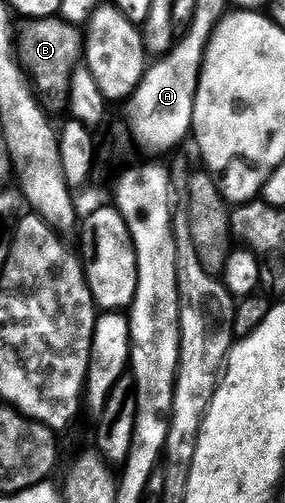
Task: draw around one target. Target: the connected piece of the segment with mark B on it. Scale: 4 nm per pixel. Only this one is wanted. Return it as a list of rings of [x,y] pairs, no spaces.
[[[47,16],[44,20],[28,19],[23,29],[17,32],[17,59],[24,72],[27,73],[31,87],[34,88],[39,103],[47,109],[48,113],[56,114],[68,107],[71,98],[71,75],[80,67],[85,56],[85,32],[77,23],[71,23],[62,18]]]

